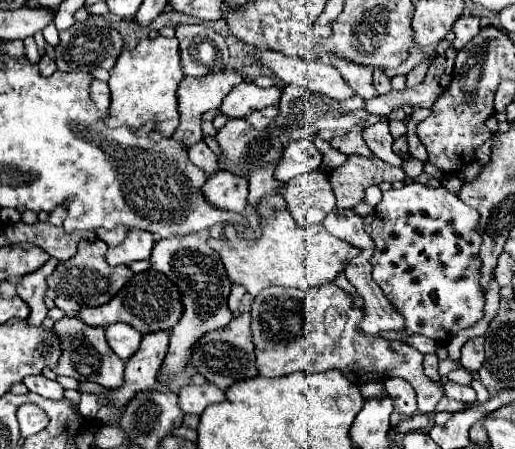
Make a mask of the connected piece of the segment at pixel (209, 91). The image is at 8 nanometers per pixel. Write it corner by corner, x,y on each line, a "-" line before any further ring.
220,71
220,73
210,73
210,75
204,75
204,77
186,77
182,79
182,83
178,85
178,109
180,109
180,125
176,127
176,131
172,133
172,139
174,141
180,141
180,145
184,149
188,149
190,145
198,143
202,139
202,129
200,129
200,121
202,121
202,115
210,109
218,109
222,99
228,95
228,91
242,83
242,77
238,73
232,73
232,71

